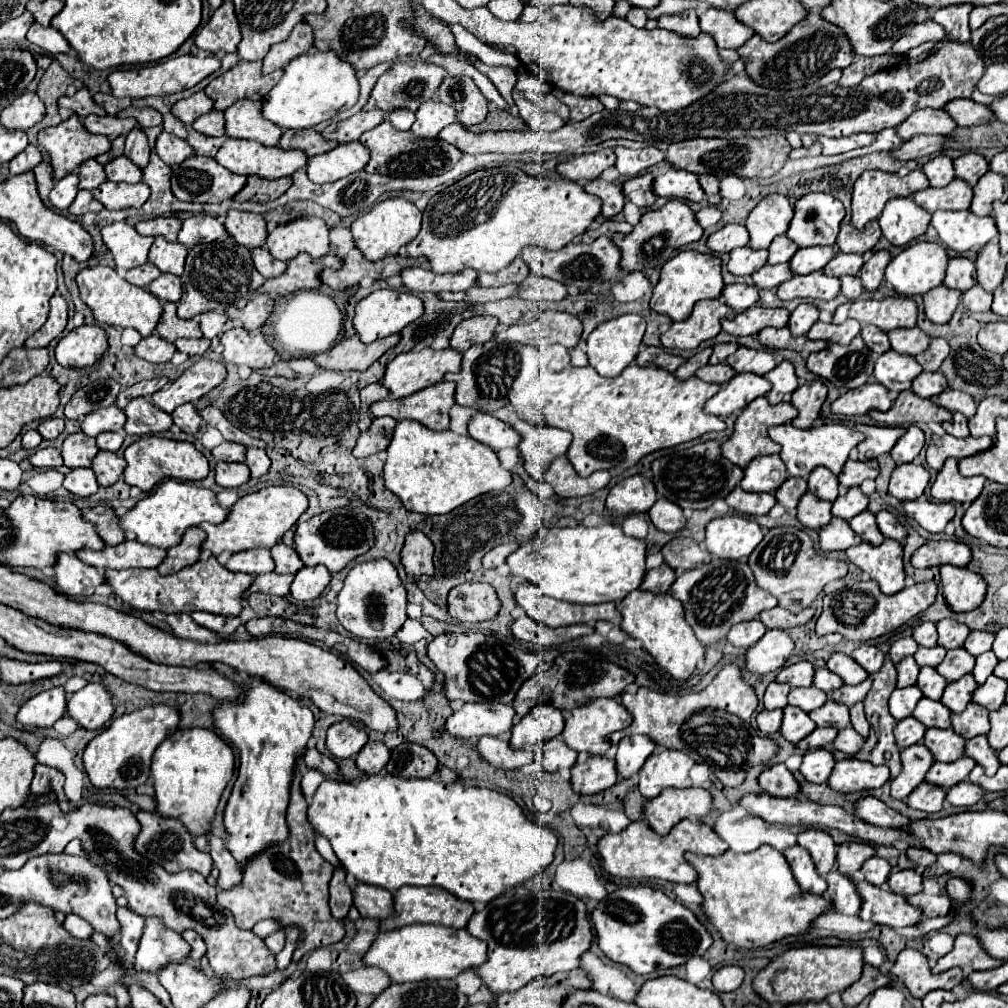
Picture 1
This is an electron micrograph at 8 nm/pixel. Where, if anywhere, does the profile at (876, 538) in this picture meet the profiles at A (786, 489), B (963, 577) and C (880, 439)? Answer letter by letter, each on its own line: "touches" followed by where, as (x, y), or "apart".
A: apart
B: apart
C: apart

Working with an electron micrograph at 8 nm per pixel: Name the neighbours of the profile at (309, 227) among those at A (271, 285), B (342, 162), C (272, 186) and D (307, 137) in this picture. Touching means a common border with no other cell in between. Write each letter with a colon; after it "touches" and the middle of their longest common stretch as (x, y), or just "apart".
A: touches (300, 253)
B: apart
C: apart
D: apart

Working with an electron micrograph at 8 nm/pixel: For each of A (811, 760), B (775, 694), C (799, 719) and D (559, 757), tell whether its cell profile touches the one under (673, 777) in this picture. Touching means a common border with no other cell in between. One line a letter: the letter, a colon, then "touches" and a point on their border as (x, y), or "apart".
A: apart
B: apart
C: apart
D: apart

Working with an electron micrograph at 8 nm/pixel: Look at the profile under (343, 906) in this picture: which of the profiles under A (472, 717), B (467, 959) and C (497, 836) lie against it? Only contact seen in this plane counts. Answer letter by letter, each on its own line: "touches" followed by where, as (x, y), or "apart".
A: apart
B: apart
C: touches (345, 871)

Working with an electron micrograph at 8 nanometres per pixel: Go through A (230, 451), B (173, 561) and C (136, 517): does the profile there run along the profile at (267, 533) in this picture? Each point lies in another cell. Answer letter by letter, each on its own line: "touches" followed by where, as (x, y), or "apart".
A: apart
B: touches (205, 535)
C: touches (213, 522)

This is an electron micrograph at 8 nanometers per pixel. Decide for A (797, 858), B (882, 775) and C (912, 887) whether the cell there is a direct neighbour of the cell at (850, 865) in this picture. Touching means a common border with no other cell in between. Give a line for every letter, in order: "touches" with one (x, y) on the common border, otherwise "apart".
A: apart
B: apart
C: apart

